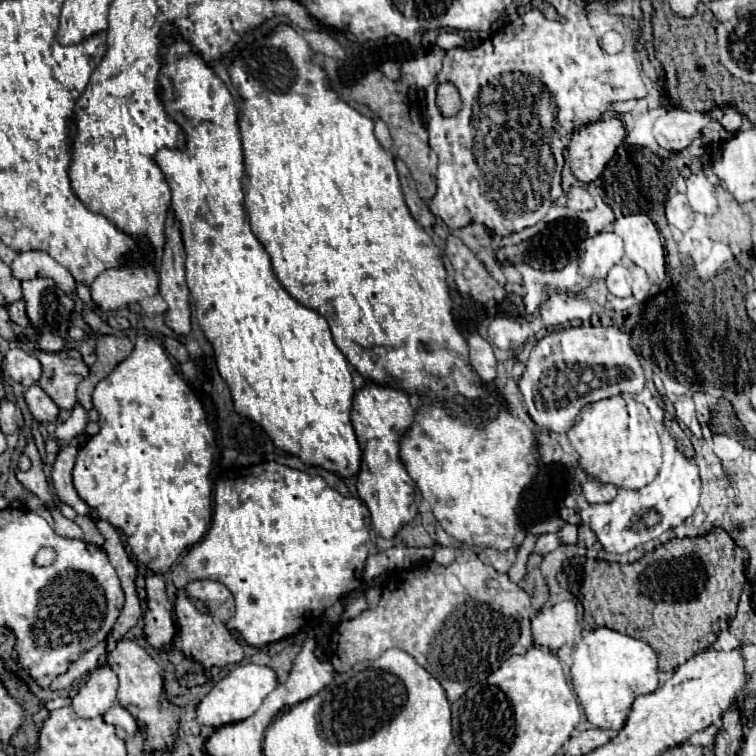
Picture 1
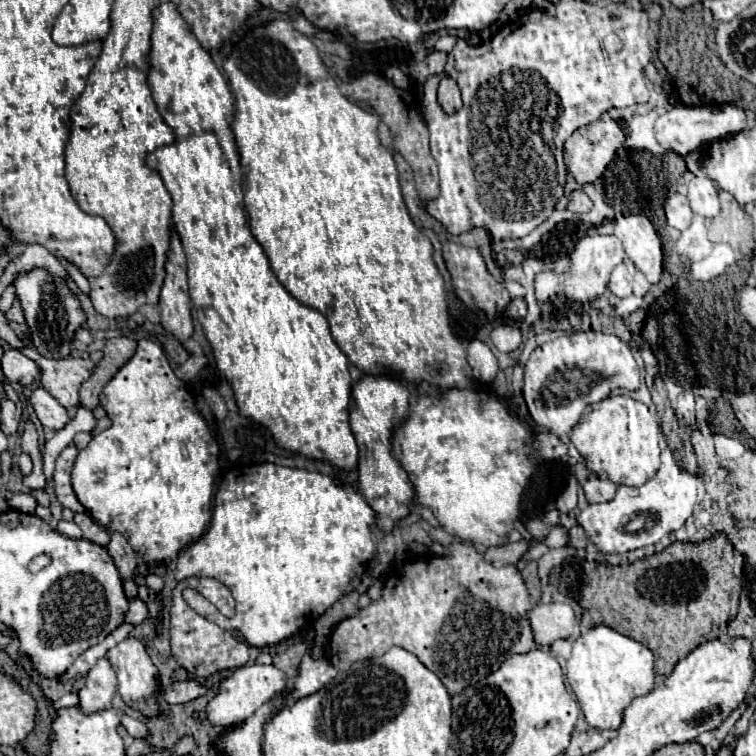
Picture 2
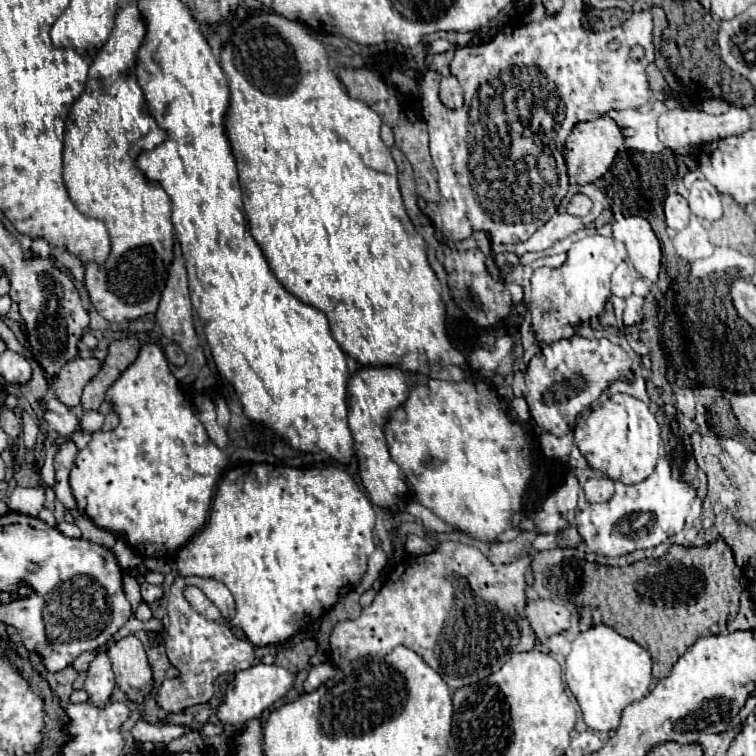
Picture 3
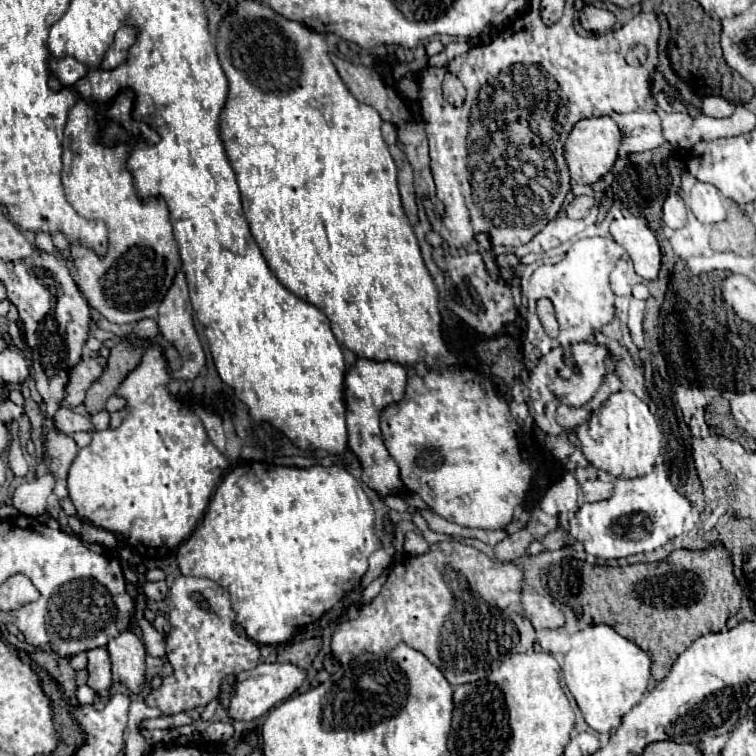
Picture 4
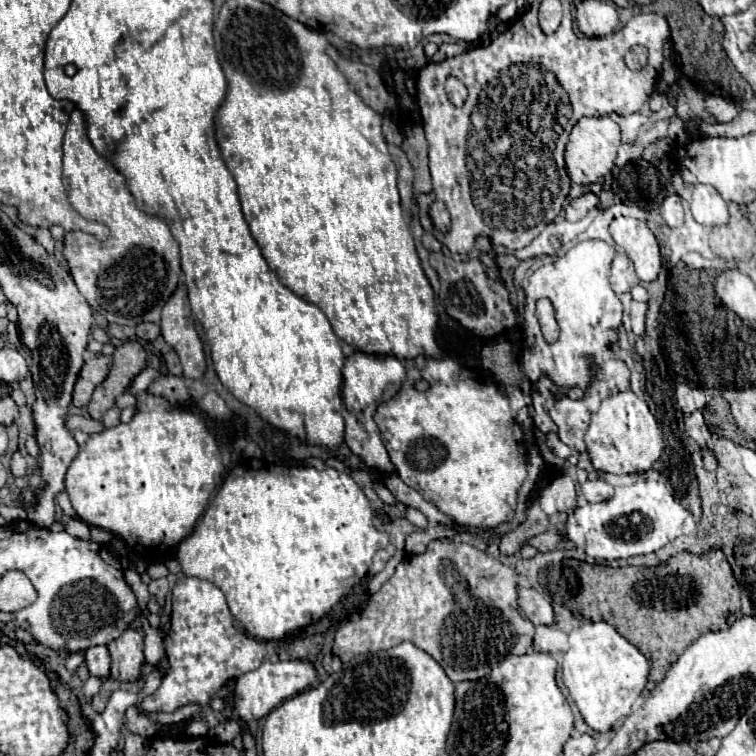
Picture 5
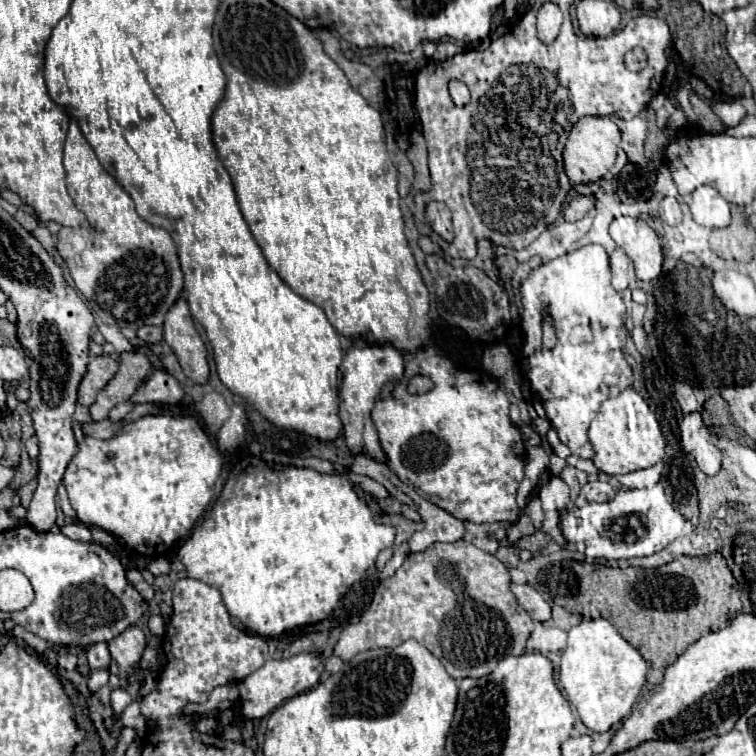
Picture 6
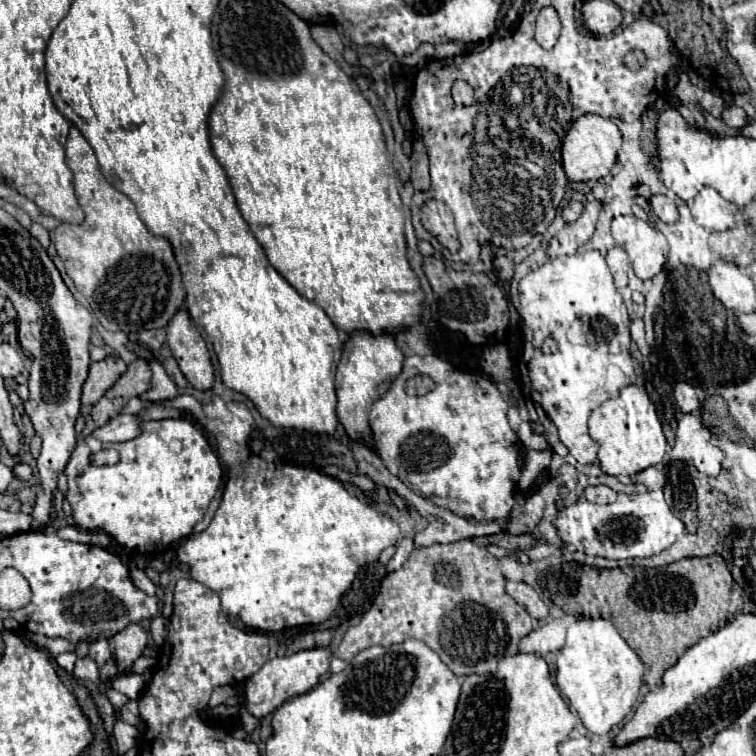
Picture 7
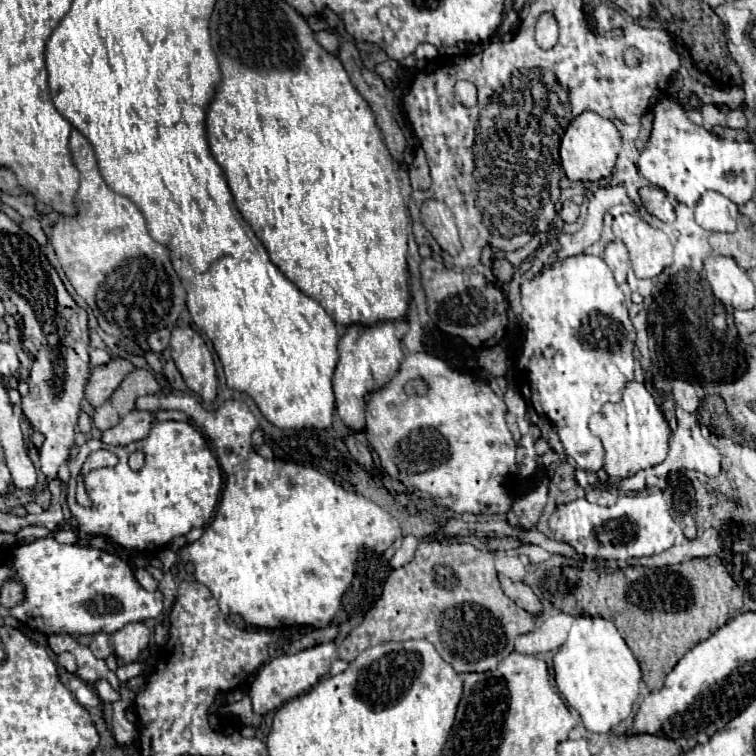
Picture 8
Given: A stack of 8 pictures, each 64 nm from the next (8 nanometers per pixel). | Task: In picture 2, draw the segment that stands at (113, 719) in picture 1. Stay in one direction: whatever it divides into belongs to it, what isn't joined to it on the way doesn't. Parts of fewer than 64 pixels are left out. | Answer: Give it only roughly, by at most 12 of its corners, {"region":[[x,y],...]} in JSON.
{"region":[[126,714],[120,724],[132,738],[148,734],[146,724],[128,718]]}

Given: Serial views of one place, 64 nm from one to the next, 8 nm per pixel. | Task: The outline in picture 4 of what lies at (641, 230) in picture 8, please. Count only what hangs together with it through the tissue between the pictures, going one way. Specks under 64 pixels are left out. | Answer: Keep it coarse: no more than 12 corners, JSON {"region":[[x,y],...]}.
{"region":[[618,218],[610,232],[644,280],[656,280],[660,246],[642,218]]}

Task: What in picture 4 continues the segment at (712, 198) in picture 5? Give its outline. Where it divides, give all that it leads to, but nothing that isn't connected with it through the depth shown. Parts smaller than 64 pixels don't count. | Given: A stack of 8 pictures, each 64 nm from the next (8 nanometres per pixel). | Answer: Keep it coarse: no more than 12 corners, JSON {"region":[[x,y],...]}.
{"region":[[696,182],[688,206],[706,224],[726,218],[722,194]]}

